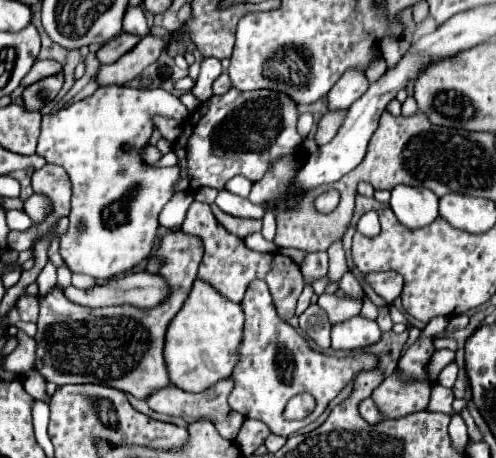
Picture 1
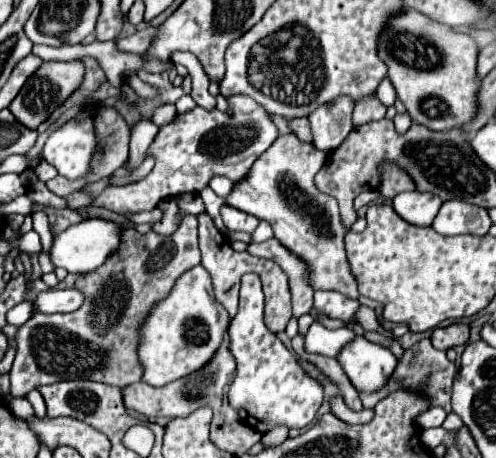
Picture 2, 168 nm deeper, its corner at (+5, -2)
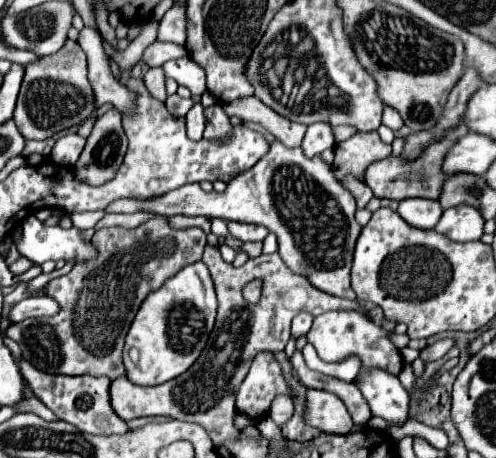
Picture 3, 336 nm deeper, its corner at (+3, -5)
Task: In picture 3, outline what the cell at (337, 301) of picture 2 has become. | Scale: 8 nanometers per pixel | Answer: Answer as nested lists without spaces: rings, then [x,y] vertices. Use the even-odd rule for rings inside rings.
[[[329,311],[315,317],[313,327],[307,333],[307,343],[311,343],[317,355],[327,363],[339,363],[353,355],[359,357],[361,359],[359,375],[369,371],[371,367],[379,367],[391,375],[399,375],[403,369],[403,357],[399,349],[391,343],[389,333],[357,311]]]

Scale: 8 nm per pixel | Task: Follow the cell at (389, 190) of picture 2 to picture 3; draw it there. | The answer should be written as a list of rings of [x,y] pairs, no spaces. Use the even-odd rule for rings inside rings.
[[[459,123],[457,129],[449,131],[443,141],[433,143],[433,145],[431,145],[417,161],[413,161],[413,163],[403,163],[399,157],[387,157],[387,159],[383,159],[383,161],[371,163],[371,165],[367,167],[367,173],[363,175],[365,185],[369,185],[371,191],[373,191],[373,195],[379,197],[379,199],[381,199],[381,197],[385,197],[385,199],[395,199],[395,201],[409,199],[409,197],[439,199],[439,189],[443,187],[443,181],[445,181],[443,173],[439,171],[439,165],[441,165],[445,153],[449,151],[449,147],[453,145],[453,141],[459,139],[459,137],[463,137],[467,131],[469,131],[469,129],[467,129],[463,123]]]

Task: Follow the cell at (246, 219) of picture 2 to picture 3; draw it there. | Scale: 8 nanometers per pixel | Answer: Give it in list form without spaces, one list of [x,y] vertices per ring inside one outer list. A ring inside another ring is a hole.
[[[227,223],[229,225],[229,231],[235,239],[239,239],[241,243],[247,243],[247,241],[263,241],[267,237],[267,229],[261,227],[261,225],[247,225],[247,223]]]

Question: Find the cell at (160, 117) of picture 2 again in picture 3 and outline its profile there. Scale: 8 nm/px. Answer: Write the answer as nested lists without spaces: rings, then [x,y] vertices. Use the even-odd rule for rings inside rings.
[[[161,67],[149,69],[143,79],[145,79],[145,85],[153,97],[157,97],[159,101],[167,99],[167,95],[165,95],[165,73]]]

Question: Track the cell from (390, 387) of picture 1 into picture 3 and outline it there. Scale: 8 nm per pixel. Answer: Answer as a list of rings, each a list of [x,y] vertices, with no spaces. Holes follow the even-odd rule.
[[[307,389],[303,421],[329,435],[347,435],[353,431],[353,421],[343,401],[329,391]]]

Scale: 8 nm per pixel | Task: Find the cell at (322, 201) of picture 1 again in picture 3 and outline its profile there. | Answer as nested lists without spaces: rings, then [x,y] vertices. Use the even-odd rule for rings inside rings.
[[[273,141],[269,153],[261,157],[249,171],[235,177],[225,193],[205,193],[199,183],[183,185],[147,201],[119,199],[107,205],[105,213],[137,213],[149,211],[155,215],[205,215],[225,221],[257,223],[267,227],[279,239],[279,255],[285,265],[309,279],[319,291],[343,299],[355,299],[349,273],[355,241],[361,225],[355,221],[355,197],[335,181],[331,167],[321,157],[307,159],[303,149],[289,149],[281,141]]]

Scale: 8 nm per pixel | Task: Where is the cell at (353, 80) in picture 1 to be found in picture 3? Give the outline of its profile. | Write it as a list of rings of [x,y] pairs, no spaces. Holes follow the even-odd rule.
[[[313,123],[307,127],[301,149],[303,149],[305,157],[315,157],[315,155],[321,155],[325,149],[331,149],[333,145],[335,145],[335,141],[333,141],[333,133],[331,133],[331,125]]]

